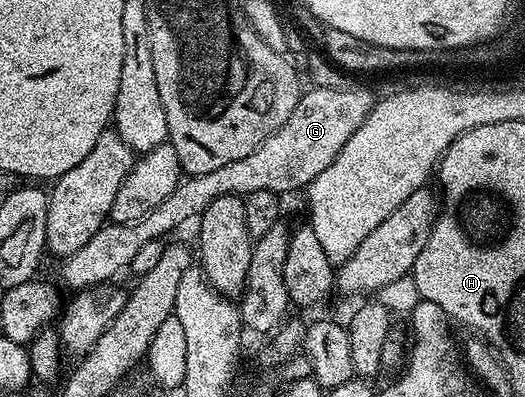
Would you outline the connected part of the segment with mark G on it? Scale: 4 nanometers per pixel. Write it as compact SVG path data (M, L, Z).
M356 86L347 88L310 87L308 90L302 91L295 110L291 110L291 118L287 118L287 122L283 122L283 126L279 126L279 130L275 130L275 134L271 134L255 150L251 150L251 154L247 154L247 158L239 158L239 162L219 166L219 170L211 170L211 174L199 174L182 179L177 188L171 190L171 194L167 194L167 198L163 198L163 202L159 202L159 206L155 206L155 210L151 210L151 214L139 218L139 222L131 222L130 224L107 222L80 250L75 250L75 254L64 257L60 261L62 282L67 287L73 288L69 290L84 290L112 281L109 280L112 276L119 275L121 271L124 273L128 269L131 258L135 258L135 254L139 251L139 246L147 246L147 242L165 238L168 232L175 231L180 224L187 223L192 216L193 219L200 217L201 212L207 210L207 206L211 206L211 202L215 202L215 198L232 195L244 198L250 196L255 190L271 190L278 194L286 194L285 192L293 192L296 188L308 189L309 183L319 174L323 174L323 170L327 170L327 166L331 166L331 162L335 162L335 158L341 153L343 146L347 146L351 134L355 134L355 130L359 130L359 126L363 126L367 114L371 114L374 103L375 96L372 96L367 89L356 88Z

